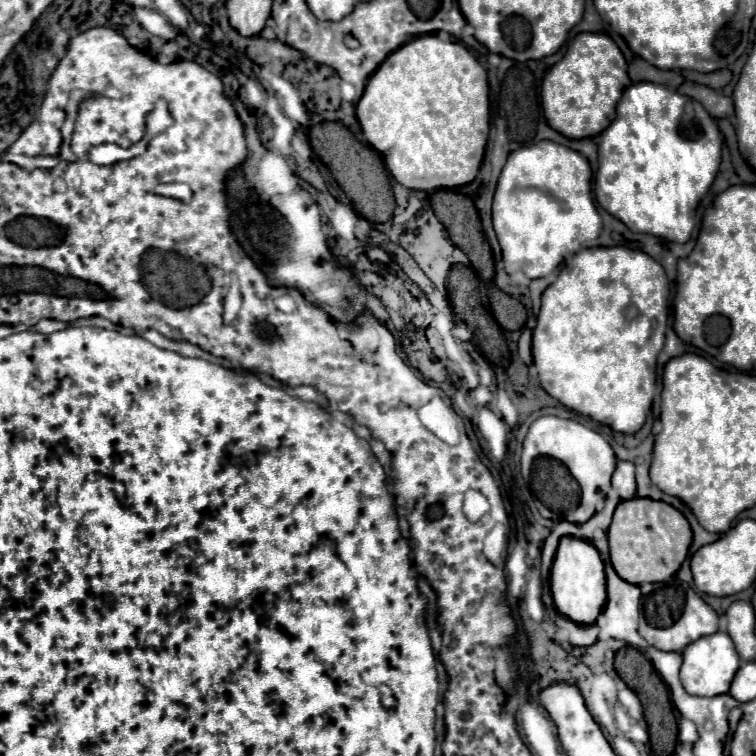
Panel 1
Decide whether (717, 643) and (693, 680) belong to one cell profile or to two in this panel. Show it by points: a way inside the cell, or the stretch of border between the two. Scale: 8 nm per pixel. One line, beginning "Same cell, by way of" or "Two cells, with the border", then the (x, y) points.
Same cell, by way of (716, 665), (696, 687)

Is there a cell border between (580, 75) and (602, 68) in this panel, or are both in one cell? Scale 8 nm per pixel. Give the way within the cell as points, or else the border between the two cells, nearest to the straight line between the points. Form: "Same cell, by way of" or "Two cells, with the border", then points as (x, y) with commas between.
Same cell, by way of (591, 70)

